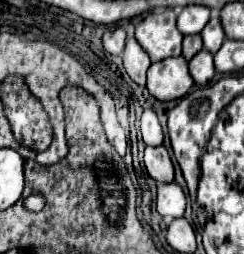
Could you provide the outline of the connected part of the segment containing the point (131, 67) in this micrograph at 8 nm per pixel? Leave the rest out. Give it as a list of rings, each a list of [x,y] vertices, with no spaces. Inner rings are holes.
[[[130,38],[130,40],[126,42],[126,48],[124,48],[122,58],[128,76],[130,76],[136,84],[144,86],[144,84],[146,84],[146,70],[150,68],[152,62],[150,62],[148,54],[140,48],[140,44],[138,44],[134,38]]]

